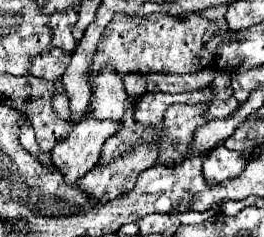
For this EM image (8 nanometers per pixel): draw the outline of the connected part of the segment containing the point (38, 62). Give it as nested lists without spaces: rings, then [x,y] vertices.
[[[51,49],[51,51],[43,53],[43,55],[31,57],[29,67],[31,67],[31,75],[55,81],[55,79],[59,79],[63,75],[67,63],[69,63],[69,53],[63,53],[59,49]]]

